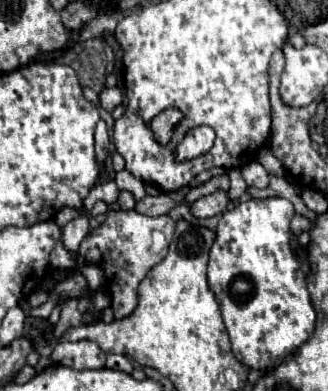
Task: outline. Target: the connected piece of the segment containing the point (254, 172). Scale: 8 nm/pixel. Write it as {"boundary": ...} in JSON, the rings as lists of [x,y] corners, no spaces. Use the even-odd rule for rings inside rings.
{"boundary":[[[252,161],[252,163],[244,165],[242,167],[242,177],[248,183],[248,187],[258,187],[258,189],[268,187],[268,181],[270,181],[268,171],[258,161]]]}

